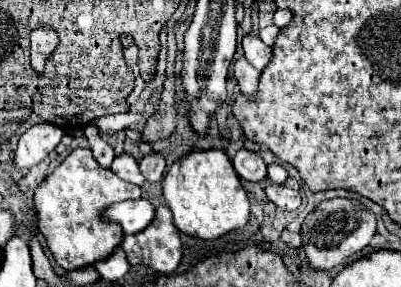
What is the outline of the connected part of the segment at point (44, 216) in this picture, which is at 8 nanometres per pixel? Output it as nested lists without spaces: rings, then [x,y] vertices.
[[[76,148],[68,158],[44,178],[34,192],[34,204],[38,212],[38,232],[46,238],[46,244],[54,260],[64,270],[78,270],[106,260],[122,242],[122,226],[116,222],[104,222],[102,210],[116,202],[140,198],[140,186],[124,182],[112,170],[96,164],[92,150]]]

